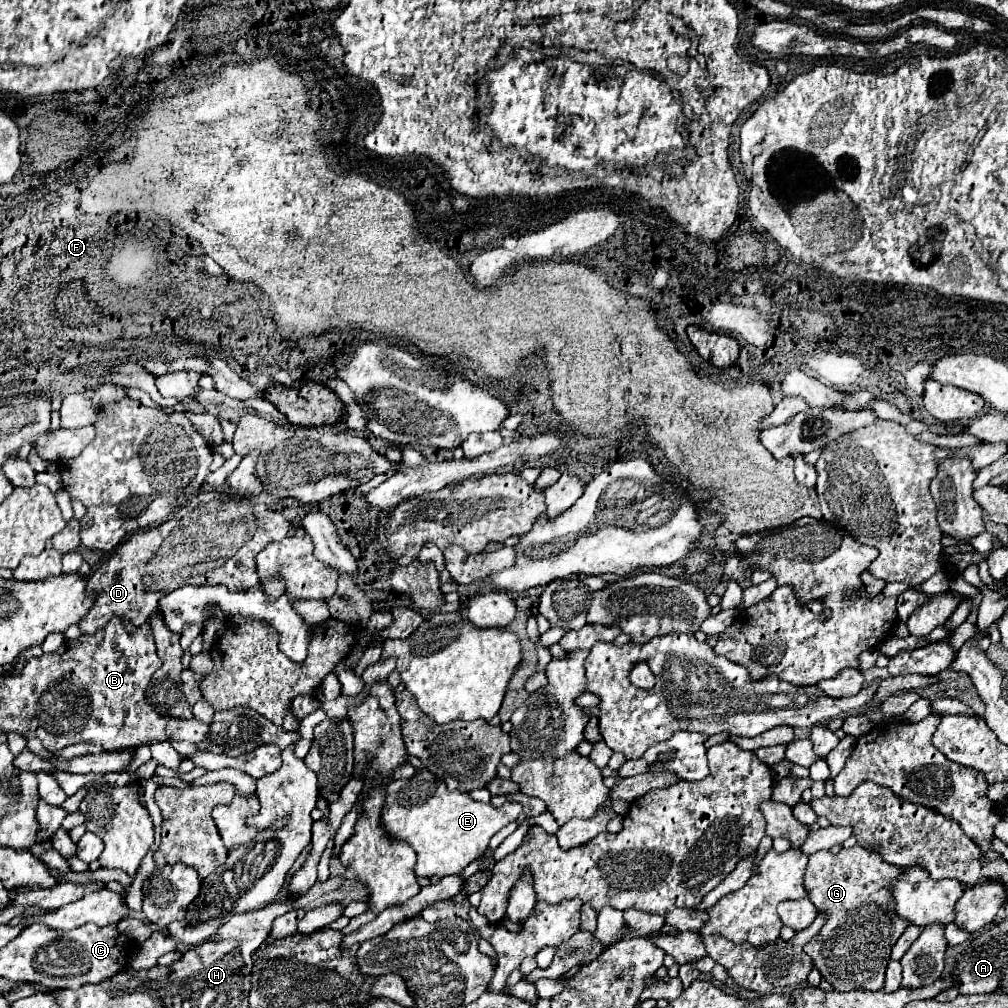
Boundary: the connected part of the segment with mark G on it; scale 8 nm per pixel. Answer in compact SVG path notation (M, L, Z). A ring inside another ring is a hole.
M859 845L841 849L835 855L831 851L809 855L803 885L807 897L827 915L827 921L817 937L805 945L805 953L813 959L813 965L823 979L837 991L879 991L883 987L891 947L909 925L909 921L895 911L891 891L893 881L901 875L901 867L883 861L879 853L867 851Z

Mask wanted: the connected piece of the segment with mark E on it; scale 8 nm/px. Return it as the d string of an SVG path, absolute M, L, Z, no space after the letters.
M419 771L411 779L397 779L387 787L383 807L383 827L395 835L393 839L409 843L417 851L417 877L445 877L461 873L469 863L479 859L490 839L521 815L521 803L507 801L501 807L473 800L469 793L447 791L447 785L433 773Z

